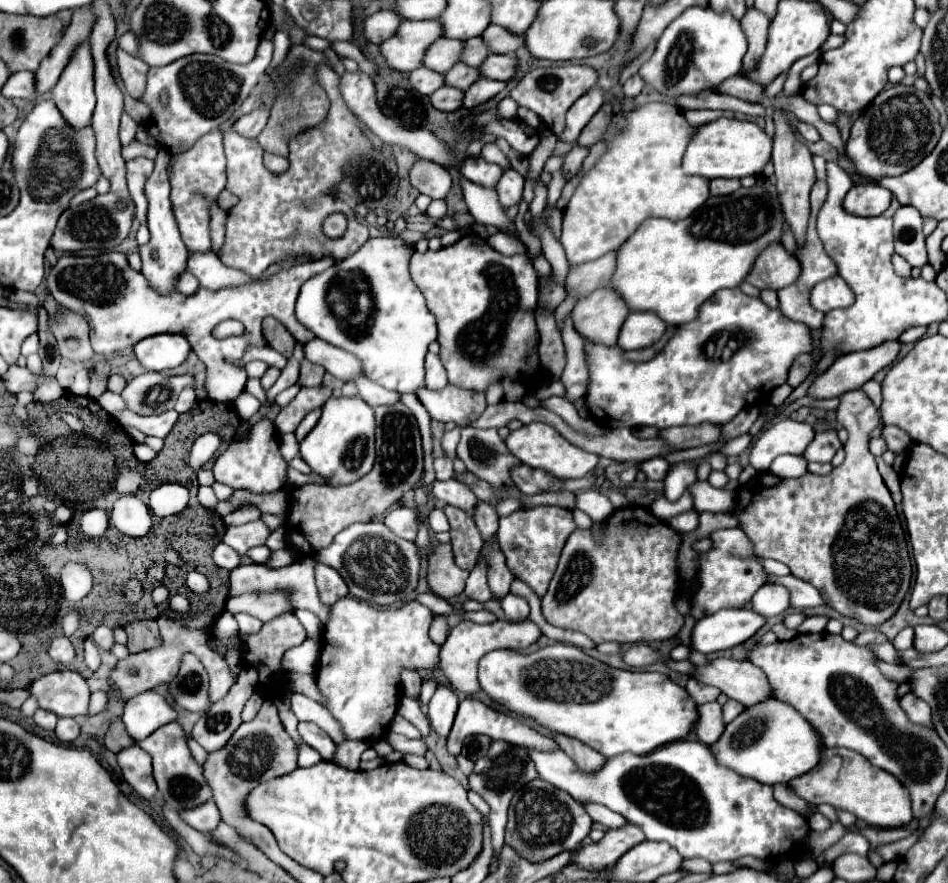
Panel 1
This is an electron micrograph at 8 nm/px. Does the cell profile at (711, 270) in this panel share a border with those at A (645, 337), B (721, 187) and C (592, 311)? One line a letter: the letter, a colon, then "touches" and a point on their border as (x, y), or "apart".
A: touches (654, 312)
B: touches (726, 194)
C: touches (620, 297)

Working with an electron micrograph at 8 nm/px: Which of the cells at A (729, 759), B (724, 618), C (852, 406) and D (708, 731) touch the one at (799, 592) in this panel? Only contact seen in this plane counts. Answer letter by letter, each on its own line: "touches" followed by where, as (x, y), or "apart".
A: apart
B: apart
C: touches (810, 584)
D: apart

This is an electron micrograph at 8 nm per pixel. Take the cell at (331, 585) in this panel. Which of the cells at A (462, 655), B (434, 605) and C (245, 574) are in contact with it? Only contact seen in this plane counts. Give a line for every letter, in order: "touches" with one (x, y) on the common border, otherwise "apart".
A: apart
B: apart
C: touches (317, 588)

